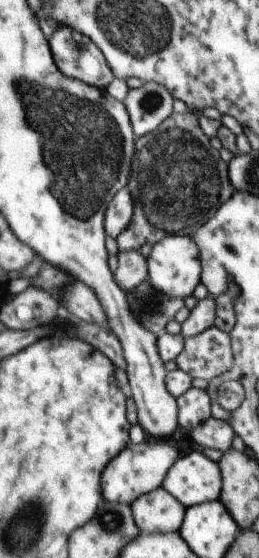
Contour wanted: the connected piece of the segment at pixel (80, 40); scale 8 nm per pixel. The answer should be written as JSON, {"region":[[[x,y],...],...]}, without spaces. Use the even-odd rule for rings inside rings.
{"region":[[[61,25],[48,43],[57,68],[66,77],[105,90],[116,79],[105,55],[84,34]]]}

